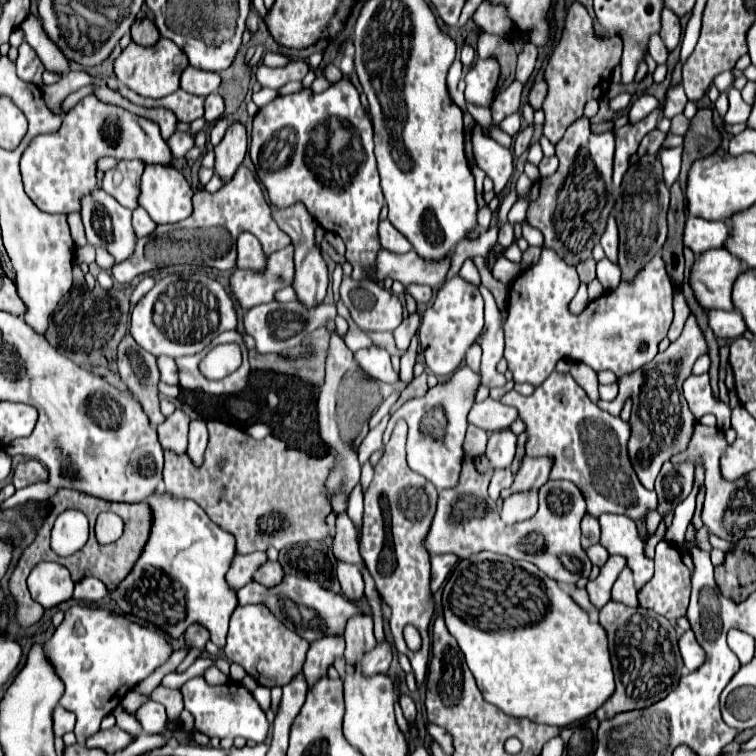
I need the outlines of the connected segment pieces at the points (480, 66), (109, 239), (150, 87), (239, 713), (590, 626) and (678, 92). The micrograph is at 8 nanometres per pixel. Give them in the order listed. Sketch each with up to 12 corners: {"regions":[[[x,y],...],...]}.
{"regions":[[[496,56],[476,58],[464,76],[466,100],[490,108],[500,74]],[[102,192],[84,200],[88,242],[116,262],[134,254],[132,212]],[[168,38],[130,42],[114,62],[134,92],[164,98],[180,90],[188,56]],[[238,682],[182,686],[184,708],[210,738],[268,738],[270,724]],[[532,562],[444,584],[484,700],[566,728],[616,690],[606,630]],[[682,84],[668,88],[663,116],[672,120],[684,112]]]}

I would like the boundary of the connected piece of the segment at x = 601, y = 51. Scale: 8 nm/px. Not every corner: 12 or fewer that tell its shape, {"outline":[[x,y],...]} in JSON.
{"outline":[[580,2],[544,78],[544,136],[556,144],[584,104],[608,92],[618,36],[602,38]]}

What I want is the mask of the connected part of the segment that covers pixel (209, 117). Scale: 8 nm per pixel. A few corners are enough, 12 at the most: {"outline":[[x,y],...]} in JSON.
{"outline":[[218,92],[206,98],[206,122],[222,118],[224,98]]}

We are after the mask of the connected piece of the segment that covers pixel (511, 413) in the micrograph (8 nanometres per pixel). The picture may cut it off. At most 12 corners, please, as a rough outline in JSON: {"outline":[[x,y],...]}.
{"outline":[[492,398],[474,404],[468,422],[488,434],[508,430],[516,408]]}

